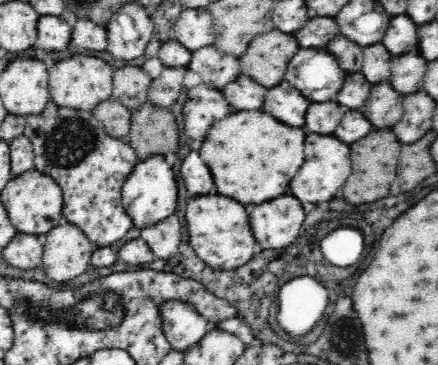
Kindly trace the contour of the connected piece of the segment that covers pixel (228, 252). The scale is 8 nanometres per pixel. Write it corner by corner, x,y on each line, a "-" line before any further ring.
207,195
193,199
185,211
190,244
197,254
211,269
219,271
237,270
255,255
253,245
255,237
249,229
249,219
245,209
233,201
223,199
221,195

